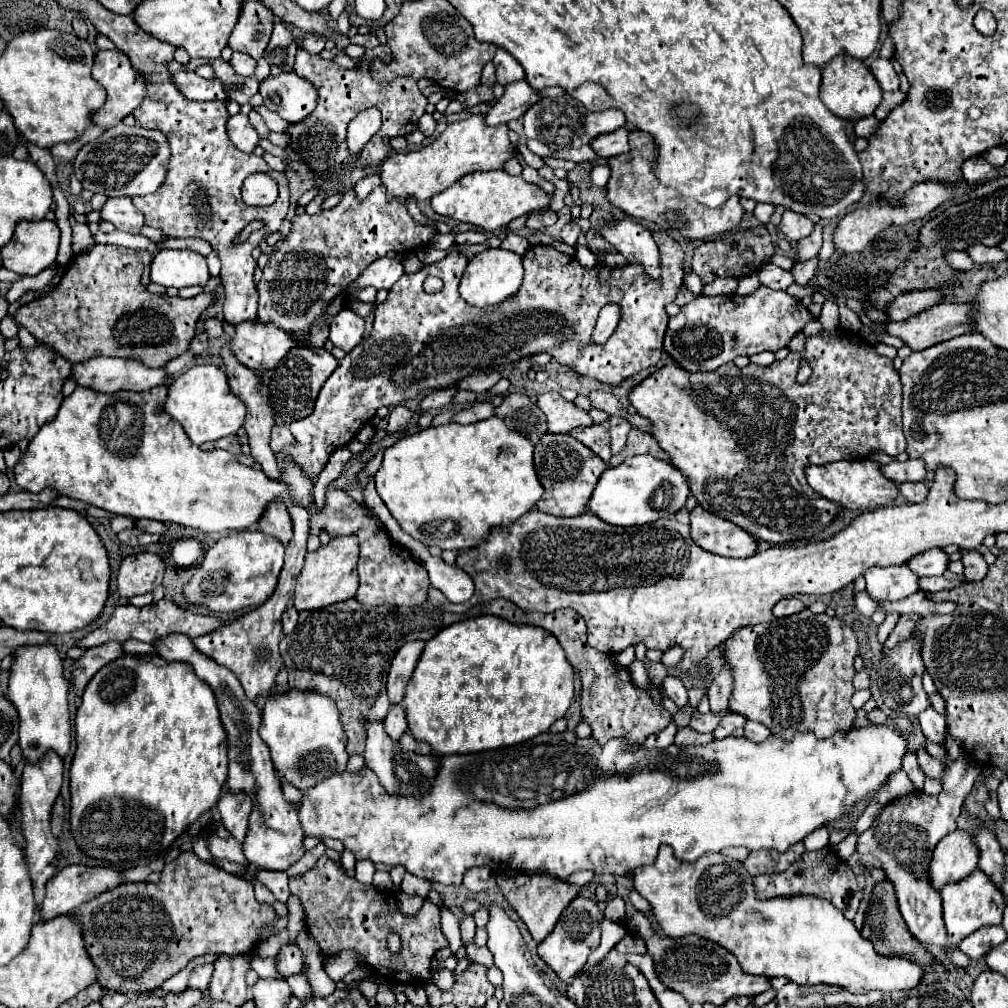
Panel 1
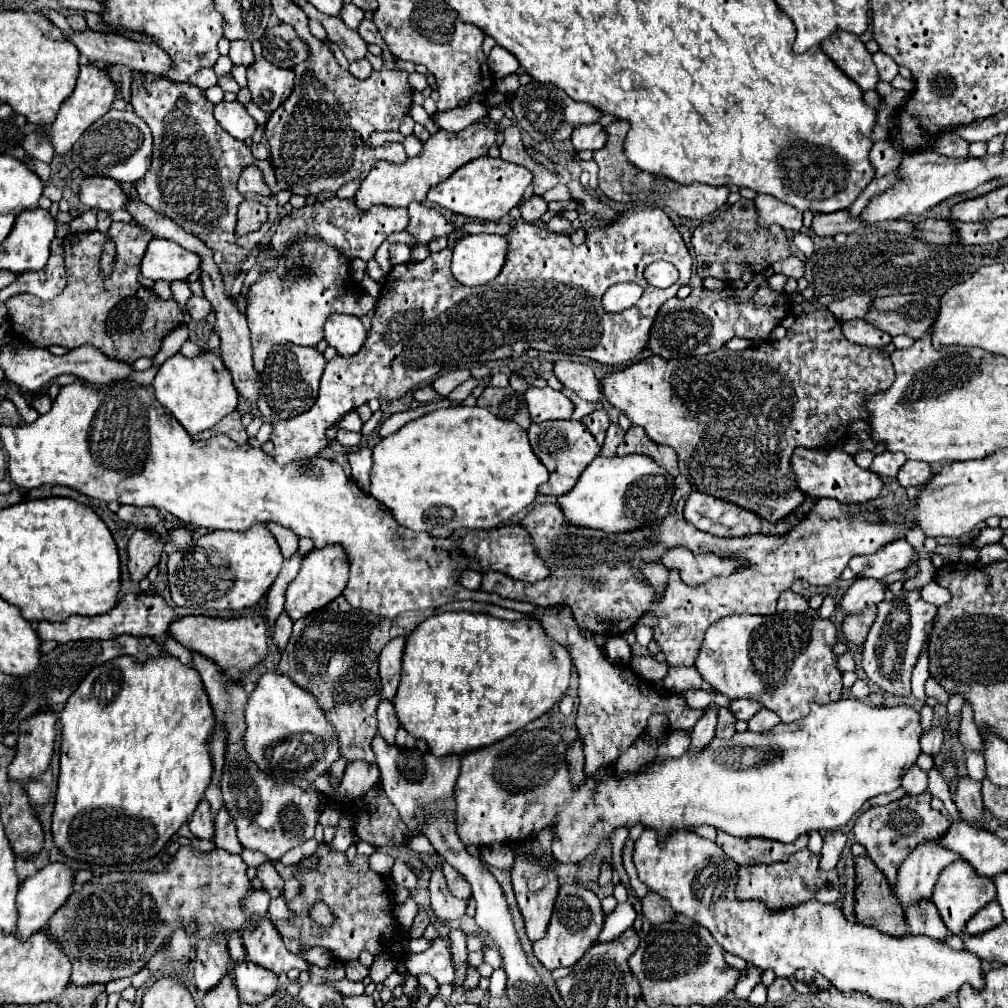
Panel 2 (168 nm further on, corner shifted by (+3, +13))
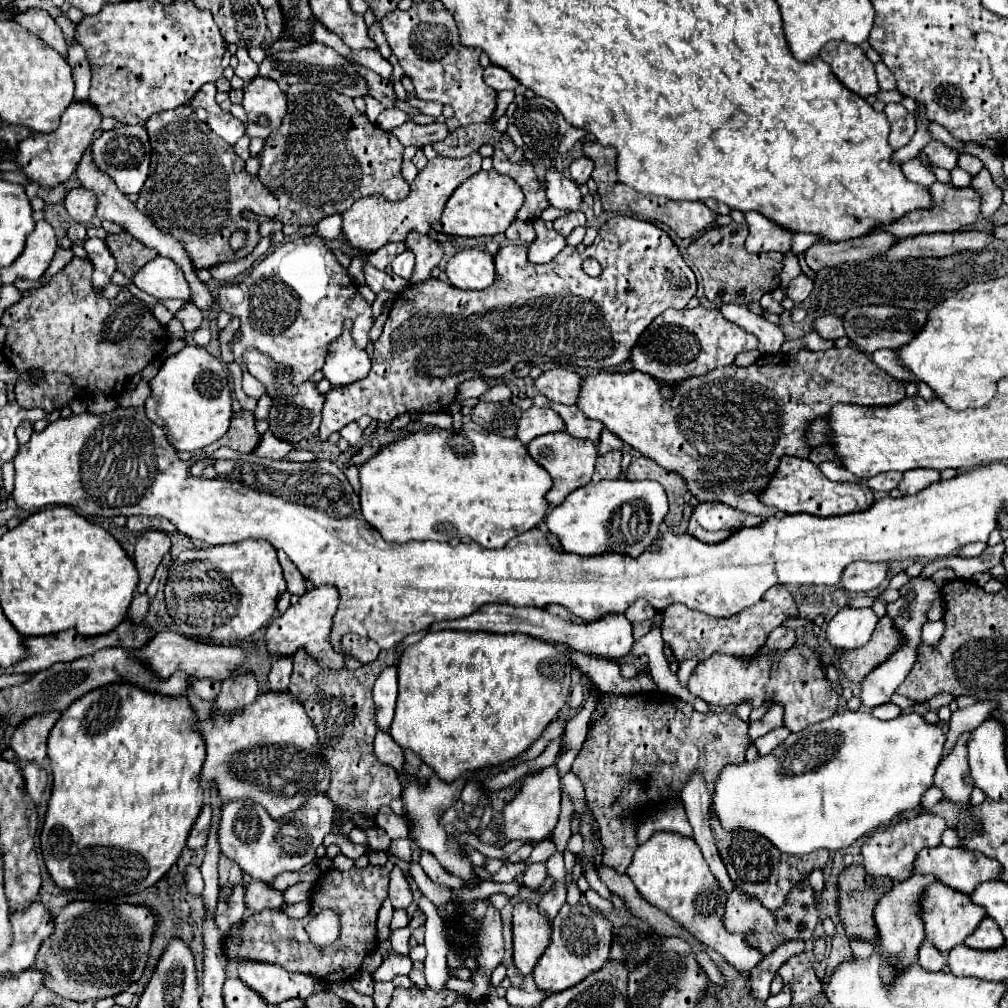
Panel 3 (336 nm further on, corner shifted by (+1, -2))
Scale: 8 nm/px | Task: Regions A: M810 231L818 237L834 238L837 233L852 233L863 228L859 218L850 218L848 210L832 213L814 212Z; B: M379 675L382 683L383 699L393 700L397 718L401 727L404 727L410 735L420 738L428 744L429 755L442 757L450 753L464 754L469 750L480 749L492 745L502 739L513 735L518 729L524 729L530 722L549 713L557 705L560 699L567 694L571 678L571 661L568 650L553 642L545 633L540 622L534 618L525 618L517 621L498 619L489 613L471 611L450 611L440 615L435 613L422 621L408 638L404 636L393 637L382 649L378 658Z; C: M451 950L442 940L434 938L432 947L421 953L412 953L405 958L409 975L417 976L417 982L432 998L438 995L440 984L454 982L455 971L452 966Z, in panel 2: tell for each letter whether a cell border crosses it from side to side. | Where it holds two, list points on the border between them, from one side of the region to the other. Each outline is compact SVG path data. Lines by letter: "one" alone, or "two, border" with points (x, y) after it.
A: one
B: two, border (407, 638), (401, 658), (399, 683), (393, 700)
C: two, border (417, 976), (427, 972), (439, 984)

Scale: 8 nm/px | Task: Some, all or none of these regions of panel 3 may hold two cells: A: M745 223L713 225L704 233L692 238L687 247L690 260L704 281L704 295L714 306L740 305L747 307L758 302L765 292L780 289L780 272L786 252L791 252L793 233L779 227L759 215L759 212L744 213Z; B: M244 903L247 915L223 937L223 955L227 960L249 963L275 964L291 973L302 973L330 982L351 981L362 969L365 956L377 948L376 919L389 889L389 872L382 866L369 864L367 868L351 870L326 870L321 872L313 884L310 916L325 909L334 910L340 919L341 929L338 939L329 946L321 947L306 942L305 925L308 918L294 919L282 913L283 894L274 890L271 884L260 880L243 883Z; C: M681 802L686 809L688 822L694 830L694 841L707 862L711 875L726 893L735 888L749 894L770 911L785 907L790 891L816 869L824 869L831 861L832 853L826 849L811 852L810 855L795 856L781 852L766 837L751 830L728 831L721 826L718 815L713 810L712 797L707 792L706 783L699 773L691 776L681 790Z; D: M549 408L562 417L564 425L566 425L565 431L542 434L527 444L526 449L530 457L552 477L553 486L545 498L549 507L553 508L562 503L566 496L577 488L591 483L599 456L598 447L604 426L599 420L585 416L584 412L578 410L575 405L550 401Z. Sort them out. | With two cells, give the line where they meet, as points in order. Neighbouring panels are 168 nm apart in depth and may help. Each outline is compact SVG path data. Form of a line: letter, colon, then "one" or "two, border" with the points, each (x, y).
A: two, border (745, 222), (746, 236), (744, 247), (747, 251), (774, 250), (784, 253)
B: two, border (280, 911), (266, 908), (261, 911), (248, 912)
C: two, border (711, 799), (708, 802), (709, 810), (707, 814), (709, 827), (719, 857), (735, 887)
D: two, border (564, 431), (575, 437), (589, 439), (597, 447)

